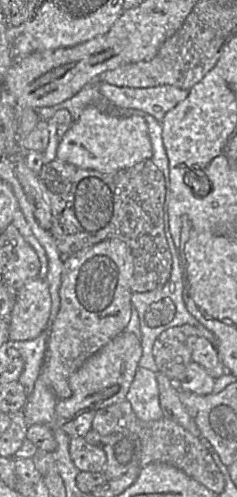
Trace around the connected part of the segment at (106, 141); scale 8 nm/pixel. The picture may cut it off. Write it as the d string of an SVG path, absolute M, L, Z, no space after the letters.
M95 106L84 108L79 117L67 126L67 130L59 141L55 160L67 162L83 169L112 173L151 159L153 146L148 126L145 120L137 115L141 114L144 116L144 112L128 108L112 111L104 112Z

